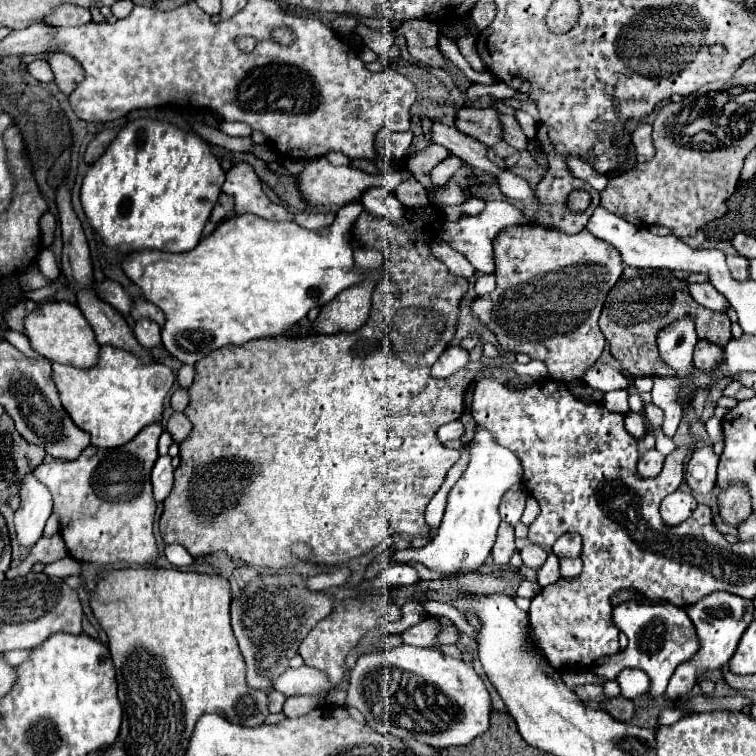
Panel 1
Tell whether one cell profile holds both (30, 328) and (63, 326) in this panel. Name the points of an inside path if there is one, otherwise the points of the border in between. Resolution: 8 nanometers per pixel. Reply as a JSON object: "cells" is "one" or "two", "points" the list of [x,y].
{"cells":"one","points":[[59,332]]}

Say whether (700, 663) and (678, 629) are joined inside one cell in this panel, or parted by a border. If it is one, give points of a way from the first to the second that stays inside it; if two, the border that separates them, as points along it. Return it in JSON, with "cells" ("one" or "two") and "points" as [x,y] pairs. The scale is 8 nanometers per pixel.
{"cells":"two","points":[[664,695],[669,680],[677,666],[690,660],[699,649],[695,625],[687,616],[685,609]]}

